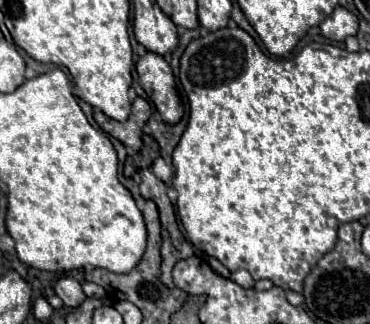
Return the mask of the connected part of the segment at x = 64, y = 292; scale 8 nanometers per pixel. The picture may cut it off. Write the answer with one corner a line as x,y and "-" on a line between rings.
68,276
60,278
60,280
56,282
56,288
54,288
54,290
56,290
56,296
58,296
58,298
64,302
64,306
68,306
68,308
76,308
76,306
80,306
80,304
86,300
86,296
84,296
78,280
68,278

